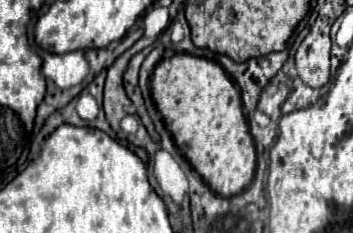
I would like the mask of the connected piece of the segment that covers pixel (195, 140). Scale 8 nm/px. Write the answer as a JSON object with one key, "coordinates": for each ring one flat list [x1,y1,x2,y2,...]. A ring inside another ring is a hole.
{"coordinates":[[193,54,163,58,151,76,151,96,177,148,213,192,229,198,251,184,255,174,255,144,243,114,241,92,217,62]]}

